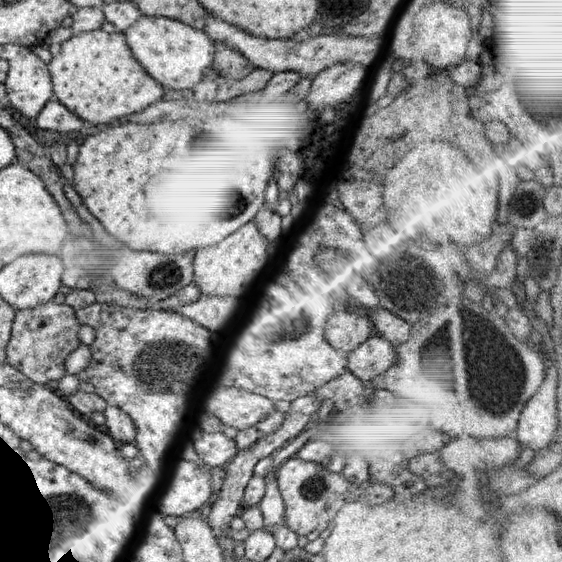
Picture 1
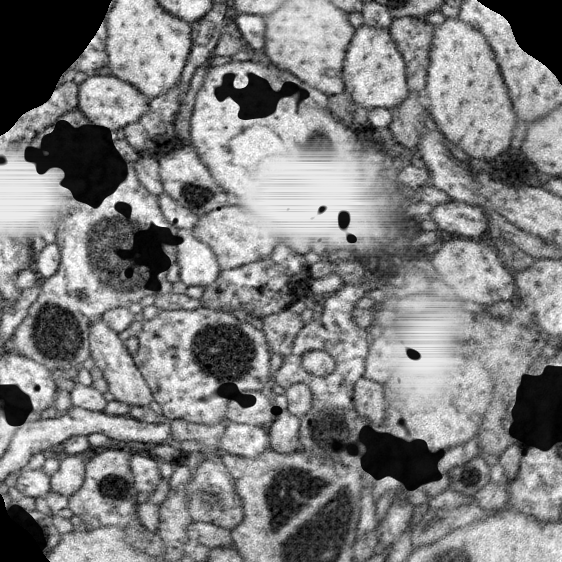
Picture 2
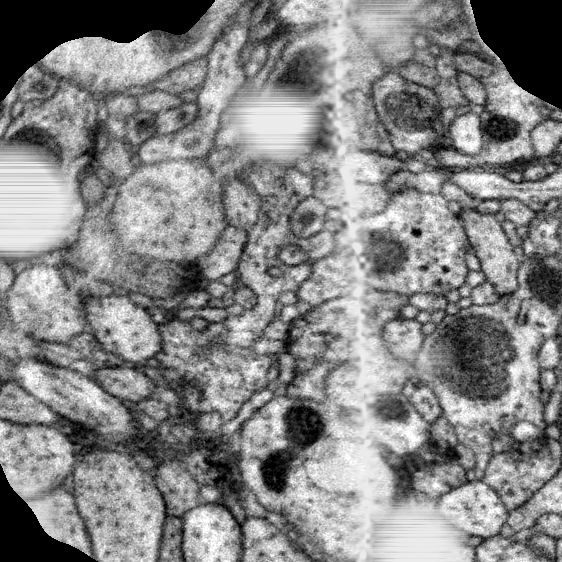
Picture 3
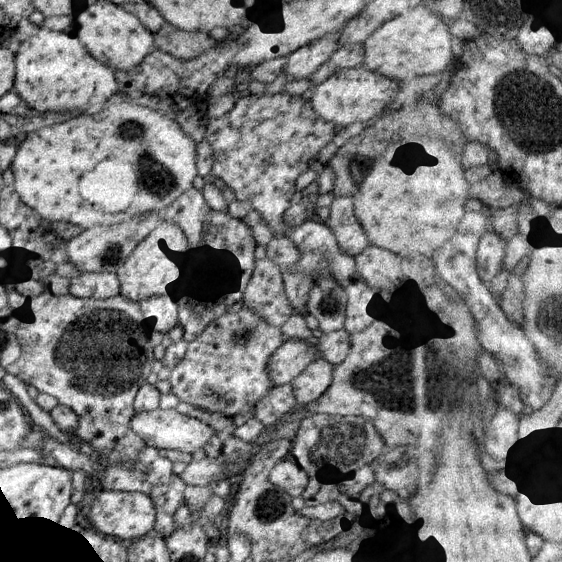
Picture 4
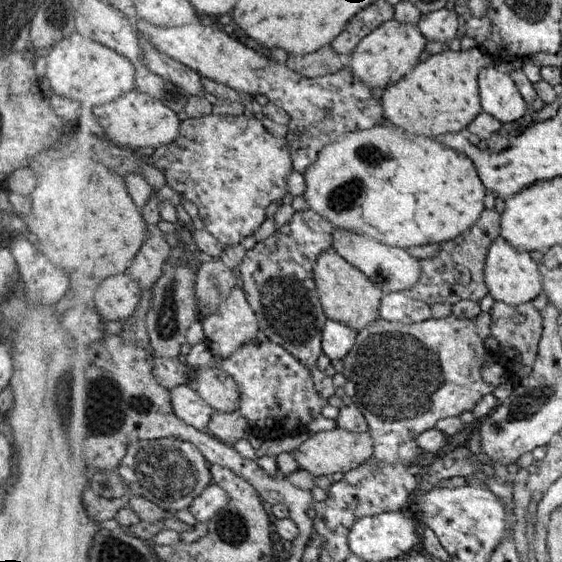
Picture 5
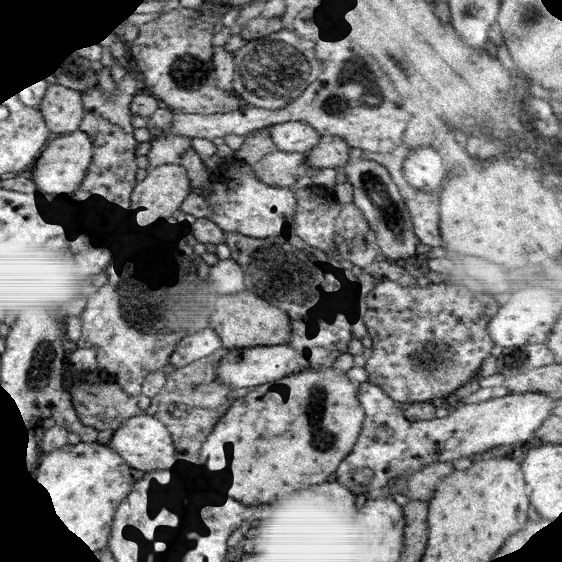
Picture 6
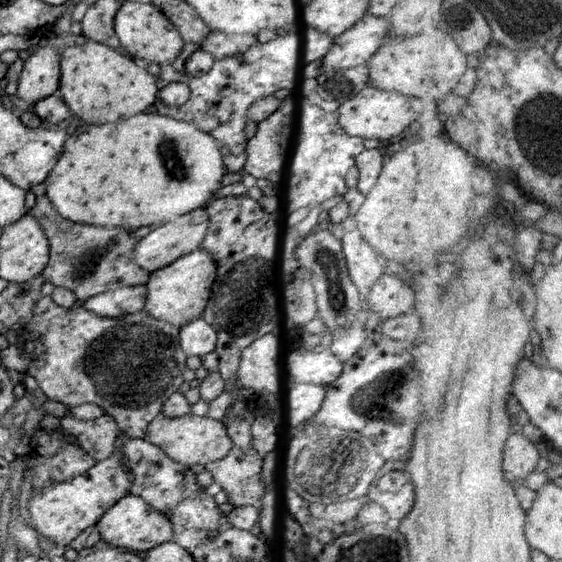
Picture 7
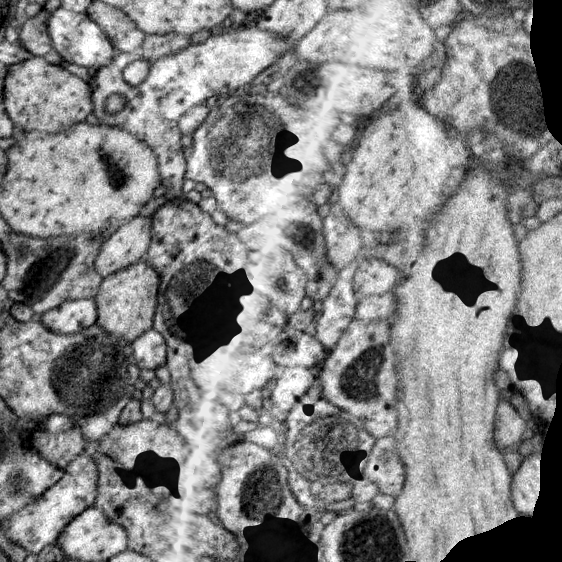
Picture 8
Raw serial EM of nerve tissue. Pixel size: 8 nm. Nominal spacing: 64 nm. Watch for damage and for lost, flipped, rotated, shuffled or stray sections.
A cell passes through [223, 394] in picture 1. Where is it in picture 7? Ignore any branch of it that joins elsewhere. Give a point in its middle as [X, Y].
[194, 440]

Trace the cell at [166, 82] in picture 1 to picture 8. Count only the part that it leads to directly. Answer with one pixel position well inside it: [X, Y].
[74, 35]

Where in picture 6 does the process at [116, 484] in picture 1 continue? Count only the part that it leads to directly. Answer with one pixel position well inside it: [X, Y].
[30, 389]

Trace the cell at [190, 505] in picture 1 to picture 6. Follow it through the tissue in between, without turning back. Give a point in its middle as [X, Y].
[60, 167]

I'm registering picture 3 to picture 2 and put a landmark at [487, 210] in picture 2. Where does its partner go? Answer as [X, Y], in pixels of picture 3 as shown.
[108, 392]

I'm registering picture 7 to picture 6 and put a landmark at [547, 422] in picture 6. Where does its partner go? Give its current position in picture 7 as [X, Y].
[324, 20]

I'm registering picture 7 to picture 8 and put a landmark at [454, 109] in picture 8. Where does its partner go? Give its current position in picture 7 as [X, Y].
[478, 137]

